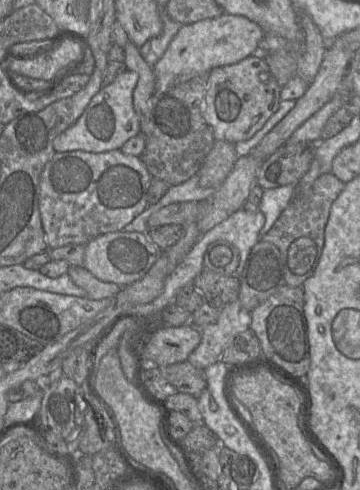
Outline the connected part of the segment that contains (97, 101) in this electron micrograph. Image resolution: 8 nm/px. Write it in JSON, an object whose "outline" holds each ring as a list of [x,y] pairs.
{"outline":[[[125,70],[96,93],[79,119],[53,141],[55,152],[85,151],[101,153],[121,149],[130,138],[141,133],[139,118],[133,107],[133,91],[138,74]]]}

